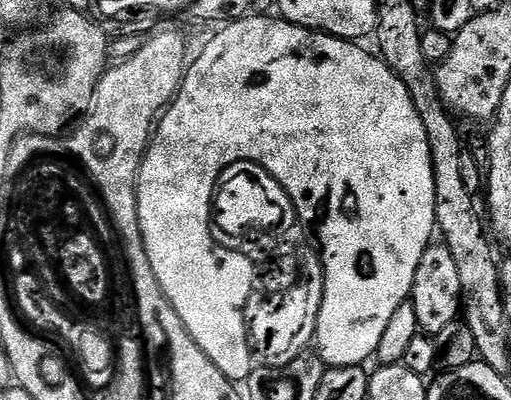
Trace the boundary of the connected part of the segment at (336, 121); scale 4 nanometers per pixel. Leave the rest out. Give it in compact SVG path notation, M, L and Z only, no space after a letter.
M248 16L240 22L228 22L223 30L203 51L199 59L188 65L183 75L183 85L178 94L171 99L170 106L158 119L157 129L143 156L139 169L139 223L143 233L145 252L149 256L149 264L153 264L153 272L165 292L165 296L173 304L177 316L185 324L189 336L201 349L221 368L221 372L229 381L243 384L251 377L247 370L247 342L243 342L243 314L239 314L239 306L243 306L243 298L247 298L247 286L251 286L253 264L243 262L243 258L235 258L235 254L227 254L227 250L218 250L211 246L211 238L207 238L207 198L211 198L211 182L223 174L223 169L236 160L252 158L255 162L263 162L273 177L284 186L291 198L299 202L299 212L309 220L314 220L323 234L323 246L327 250L327 302L323 304L323 322L315 322L319 330L315 334L315 342L320 346L321 357L328 367L363 366L366 358L374 359L381 342L381 336L389 325L389 320L403 302L408 301L413 288L413 276L417 276L417 264L421 264L421 256L432 245L436 237L435 225L435 189L433 188L433 160L429 152L429 140L425 136L425 124L421 124L421 116L417 108L413 108L413 100L405 88L405 84L394 74L382 58L362 50L362 45L346 38L335 38L331 34L321 34L314 30L306 30L304 26L295 26L282 17L255 18Z

